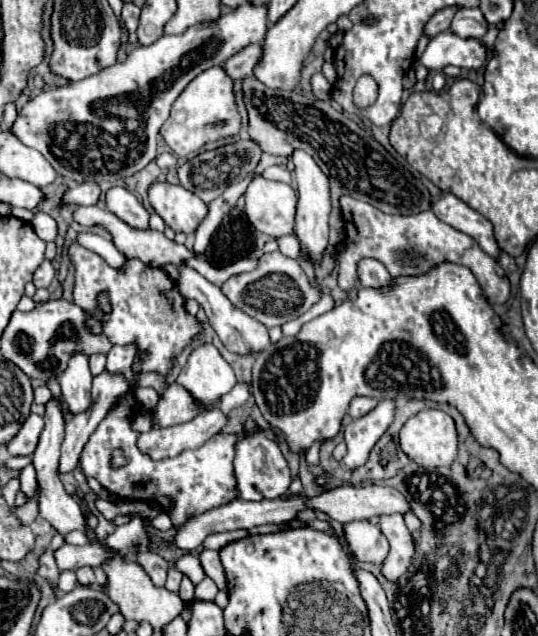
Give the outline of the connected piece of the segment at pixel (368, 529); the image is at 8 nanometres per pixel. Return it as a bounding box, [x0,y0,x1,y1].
[345,520,389,564]

